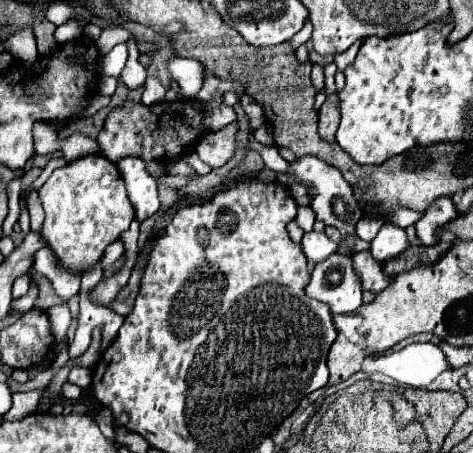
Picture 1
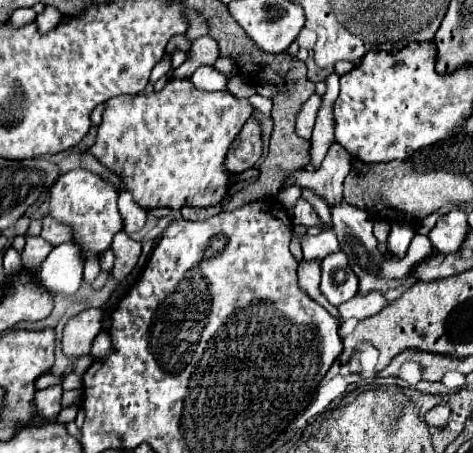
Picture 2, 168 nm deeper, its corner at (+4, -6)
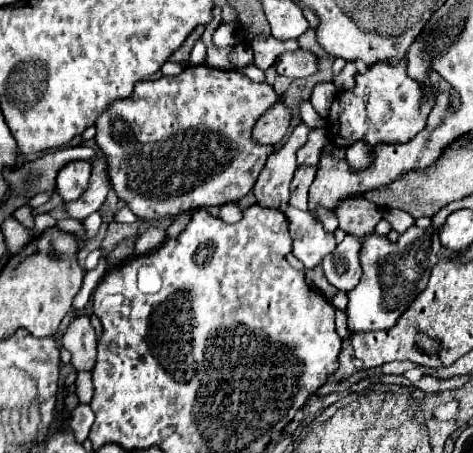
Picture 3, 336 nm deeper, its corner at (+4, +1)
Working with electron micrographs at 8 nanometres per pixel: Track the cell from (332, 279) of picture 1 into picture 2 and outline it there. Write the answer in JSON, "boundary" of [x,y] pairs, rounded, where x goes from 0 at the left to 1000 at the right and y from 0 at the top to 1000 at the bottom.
{"boundary":[[[723,554],[681,572],[677,594],[681,594],[677,642],[693,660],[693,669],[715,678],[719,669],[744,660],[757,647],[757,616],[740,594],[736,572]]]}

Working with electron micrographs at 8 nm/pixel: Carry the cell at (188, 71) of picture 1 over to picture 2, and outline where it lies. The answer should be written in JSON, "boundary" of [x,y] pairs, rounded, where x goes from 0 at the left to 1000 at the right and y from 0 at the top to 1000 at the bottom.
{"boundary":[[[427,143],[410,157],[410,166],[402,170],[402,183],[423,196],[423,201],[461,201],[461,196],[478,196],[478,170],[469,161],[461,161],[452,148],[444,143]]]}

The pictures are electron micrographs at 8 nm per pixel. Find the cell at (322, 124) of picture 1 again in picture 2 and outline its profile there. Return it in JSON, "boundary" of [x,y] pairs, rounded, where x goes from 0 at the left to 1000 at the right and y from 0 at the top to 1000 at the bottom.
{"boundary":[[[702,316],[672,377],[660,384],[636,384],[636,375],[622,377],[600,391],[600,408],[617,404],[634,413],[655,413],[693,453],[715,448],[715,439],[723,439],[723,400],[740,377],[740,355],[744,347],[727,333],[727,325],[719,316]]]}

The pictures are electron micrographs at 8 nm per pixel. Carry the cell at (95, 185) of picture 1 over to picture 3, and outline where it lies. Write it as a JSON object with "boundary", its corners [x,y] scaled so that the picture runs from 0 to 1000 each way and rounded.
{"boundary":[[[156,353],[127,371],[118,393],[118,424],[135,437],[135,446],[152,446],[178,428],[190,397],[190,358]]]}

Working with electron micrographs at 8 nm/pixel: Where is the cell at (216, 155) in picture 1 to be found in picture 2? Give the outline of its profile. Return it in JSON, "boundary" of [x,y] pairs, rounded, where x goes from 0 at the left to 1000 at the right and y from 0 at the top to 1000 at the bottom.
{"boundary":[[[524,263],[512,289],[499,298],[478,351],[474,369],[486,382],[524,377],[554,342],[554,307],[550,307],[550,276],[537,263]]]}

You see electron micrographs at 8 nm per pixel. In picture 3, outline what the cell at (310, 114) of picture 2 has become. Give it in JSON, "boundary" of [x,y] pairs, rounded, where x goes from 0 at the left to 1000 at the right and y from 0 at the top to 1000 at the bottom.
{"boundary":[[[647,274],[626,278],[605,318],[571,344],[537,411],[537,433],[545,437],[545,450],[596,468],[609,459],[613,397],[622,389],[622,375],[630,371],[626,331],[647,313],[651,291],[655,287]]]}

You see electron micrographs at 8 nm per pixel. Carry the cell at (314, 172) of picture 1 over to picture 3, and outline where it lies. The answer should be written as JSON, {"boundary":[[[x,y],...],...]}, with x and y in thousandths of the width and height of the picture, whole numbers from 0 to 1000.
{"boundary":[[[871,499],[858,508],[858,552],[846,552],[841,539],[829,539],[820,525],[782,517],[765,534],[765,592],[770,605],[753,636],[736,645],[736,728],[740,733],[786,733],[786,728],[820,728],[841,702],[858,689],[858,680],[875,667],[875,658],[901,636],[909,600],[926,578],[926,556],[934,547],[926,530],[922,503],[884,503]]]}

